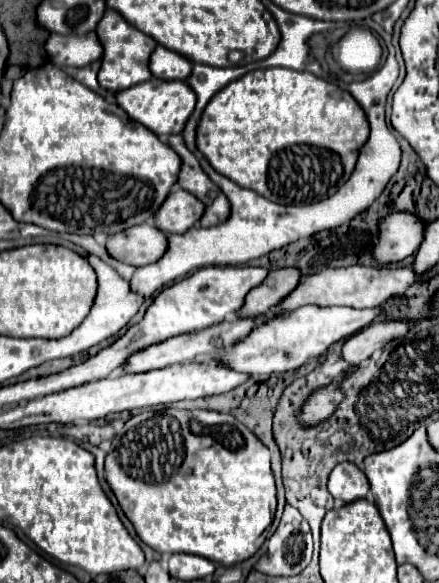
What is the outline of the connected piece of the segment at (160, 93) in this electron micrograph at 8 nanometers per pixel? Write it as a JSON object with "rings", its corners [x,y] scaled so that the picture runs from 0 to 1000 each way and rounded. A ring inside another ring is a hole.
{"rings":[[[344,134],[326,144],[312,144],[303,151],[276,154],[267,161],[267,175],[285,185],[285,192],[312,206],[317,213],[330,213],[344,226],[353,226],[367,237],[380,237],[390,230],[412,230],[431,199],[444,189],[449,165],[435,154],[426,141],[380,141],[380,137],[358,137]]]}

